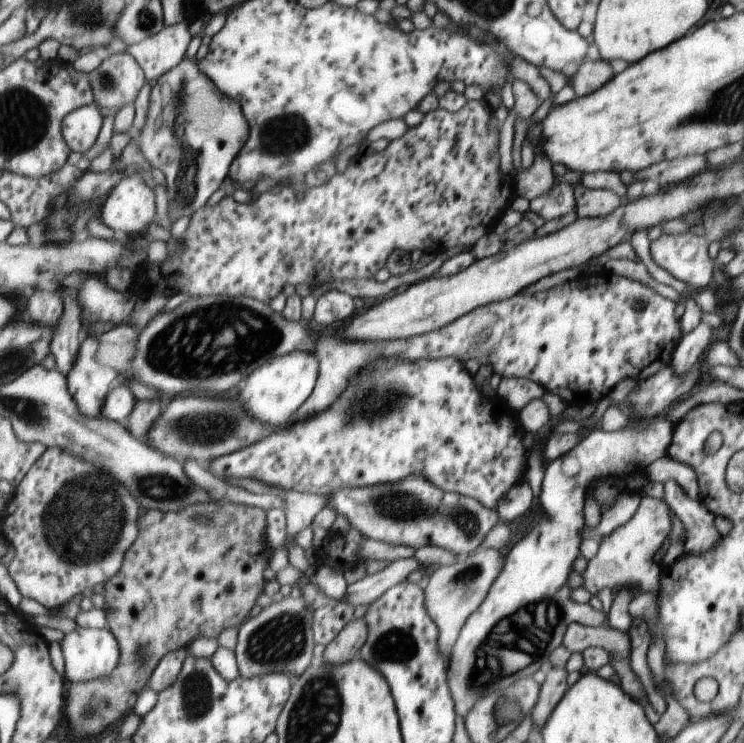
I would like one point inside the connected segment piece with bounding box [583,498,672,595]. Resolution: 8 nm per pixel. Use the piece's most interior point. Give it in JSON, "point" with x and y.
{"point":[626,555]}

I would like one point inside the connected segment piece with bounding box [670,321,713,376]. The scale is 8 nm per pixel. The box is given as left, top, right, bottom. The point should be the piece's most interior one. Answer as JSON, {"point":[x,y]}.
{"point":[692,348]}

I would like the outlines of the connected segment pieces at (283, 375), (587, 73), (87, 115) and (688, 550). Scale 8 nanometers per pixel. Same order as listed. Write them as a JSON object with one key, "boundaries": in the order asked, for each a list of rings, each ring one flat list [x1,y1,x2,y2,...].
{"boundaries":[[[294,351,289,355,274,356,252,376,239,394,240,402,244,400,246,412,262,424,276,428,282,426,300,410,302,404,313,394,320,374,320,361,312,352]],[[604,59,584,62,570,77,576,97,588,96,602,88,608,80,612,80,612,76,617,73,617,67]],[[98,104,79,108,65,120,65,137,74,152,86,154,92,150,102,134,104,116]],[[668,480,664,488,666,502,682,520,685,531,684,554,700,554,714,544,718,546,721,534,715,527,714,516,700,502,692,500,674,480]]]}

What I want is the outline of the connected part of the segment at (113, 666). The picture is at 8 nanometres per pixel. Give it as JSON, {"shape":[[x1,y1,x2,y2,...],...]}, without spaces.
{"shape":[[76,627,75,631,65,634,65,638,61,642,63,654,65,657,65,676,72,683,90,682,98,678,106,678,106,676,114,676,122,662,121,641,114,632,109,628,93,628,93,627]]}

